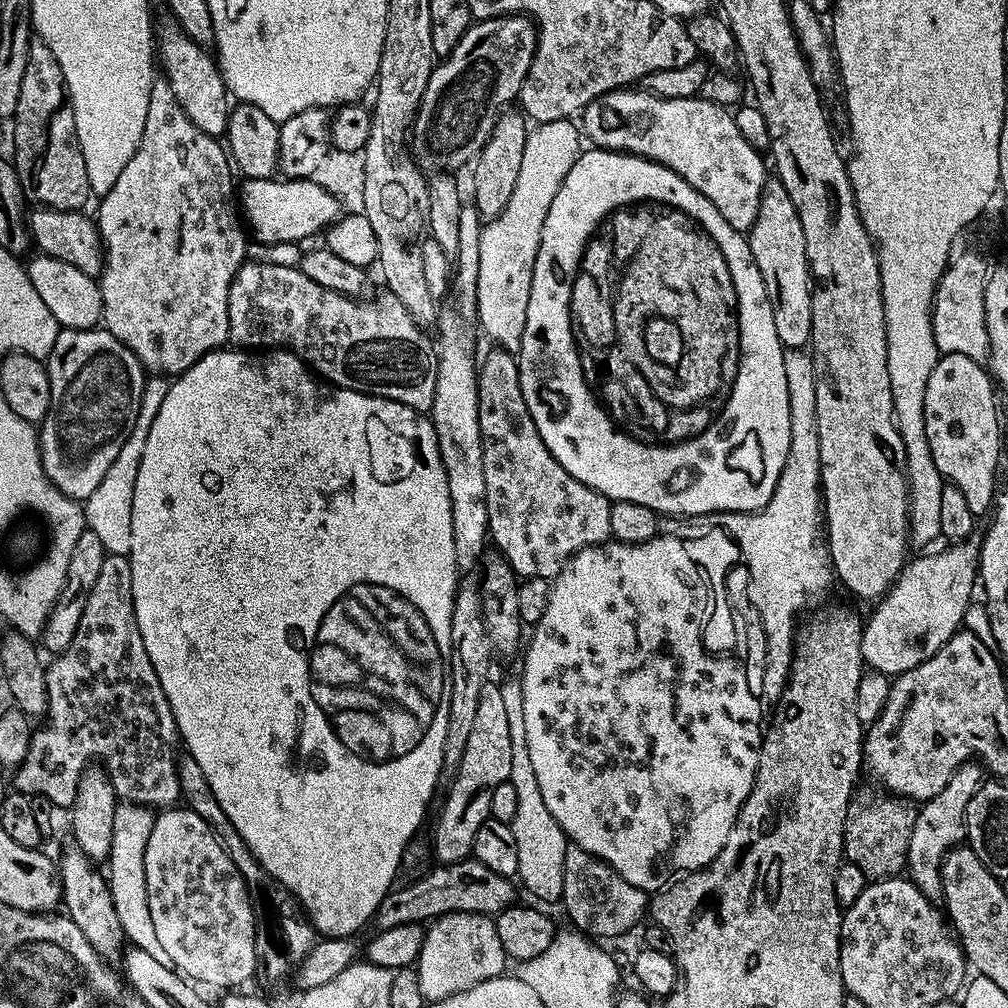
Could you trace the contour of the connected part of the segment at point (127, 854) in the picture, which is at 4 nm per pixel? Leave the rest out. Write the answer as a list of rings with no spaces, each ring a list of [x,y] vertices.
[[[121,803],[115,815],[113,850],[109,859],[106,861],[106,879],[108,889],[112,892],[114,908],[118,910],[118,920],[122,922],[122,928],[127,943],[134,948],[146,950],[150,958],[157,962],[168,964],[166,950],[162,950],[162,942],[154,930],[154,917],[150,915],[150,894],[146,886],[146,846],[150,846],[150,834],[154,834],[154,822],[157,813],[150,808],[144,808],[140,804]]]

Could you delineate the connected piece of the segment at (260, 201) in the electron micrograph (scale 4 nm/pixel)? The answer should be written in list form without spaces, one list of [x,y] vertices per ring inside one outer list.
[[[245,179],[238,200],[247,225],[264,246],[300,244],[302,240],[325,233],[342,215],[339,199],[312,180]]]

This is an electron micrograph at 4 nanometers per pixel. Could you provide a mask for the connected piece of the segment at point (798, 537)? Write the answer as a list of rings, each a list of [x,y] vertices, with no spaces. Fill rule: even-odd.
[[[804,350],[785,351],[784,357],[786,386],[790,386],[792,445],[786,458],[786,470],[782,470],[782,478],[778,478],[774,498],[770,498],[761,512],[716,512],[712,516],[664,518],[660,521],[661,536],[696,540],[710,530],[719,530],[730,534],[739,546],[743,563],[746,568],[748,564],[748,572],[752,575],[752,606],[758,613],[768,642],[768,686],[776,694],[783,693],[792,675],[798,635],[796,619],[800,611],[811,602],[812,596],[826,591],[832,580],[834,582],[830,556],[822,539],[822,442],[818,434],[816,361]]]

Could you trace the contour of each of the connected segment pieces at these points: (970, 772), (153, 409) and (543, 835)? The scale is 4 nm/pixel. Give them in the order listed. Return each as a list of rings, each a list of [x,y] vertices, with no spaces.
[[[969,762],[964,764],[956,771],[954,778],[950,778],[950,782],[946,786],[946,790],[942,790],[942,794],[938,794],[933,800],[927,801],[919,809],[917,826],[913,832],[913,841],[910,842],[907,865],[907,871],[913,872],[913,874],[911,873],[913,877],[939,877],[941,875],[944,857],[965,839],[968,807],[974,798],[974,794],[980,788],[980,785],[985,783],[985,780],[985,769],[979,763]]]
[[[152,374],[145,379],[142,394],[142,410],[138,414],[138,422],[126,438],[126,446],[122,446],[114,466],[102,478],[98,490],[90,494],[83,505],[87,531],[98,534],[102,546],[106,546],[109,556],[131,557],[134,546],[134,486],[138,486],[138,470],[142,470],[142,457],[146,455],[146,442],[150,438],[150,430],[154,430],[154,422],[158,422],[158,413],[166,402],[166,394],[170,387],[169,377],[163,374]]]
[[[519,683],[503,685],[506,698],[506,711],[510,713],[510,734],[514,746],[514,762],[510,788],[517,798],[517,814],[511,821],[514,836],[518,840],[518,880],[536,900],[545,900],[548,904],[559,905],[564,899],[564,871],[566,870],[566,854],[570,847],[567,834],[560,823],[550,814],[546,806],[546,798],[542,798],[542,790],[538,786],[538,778],[534,774],[534,766],[530,762],[530,754],[526,746],[526,722],[524,721],[524,690]]]

